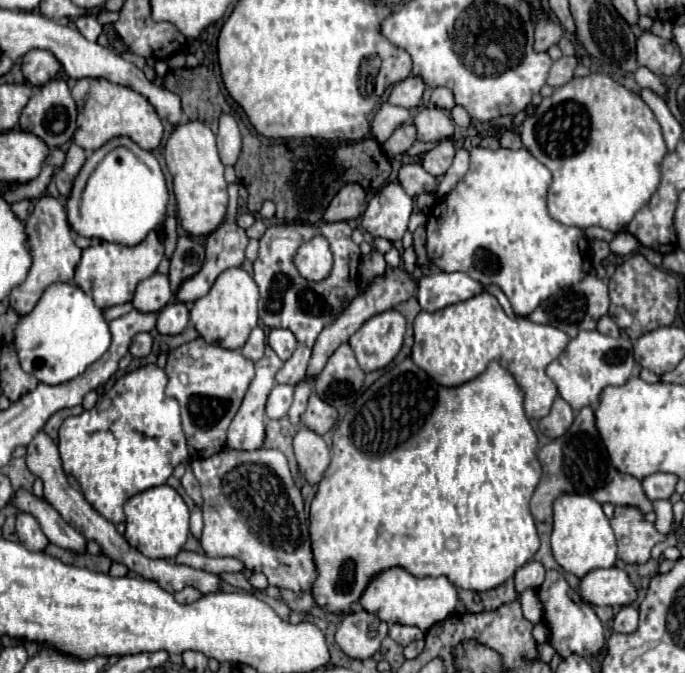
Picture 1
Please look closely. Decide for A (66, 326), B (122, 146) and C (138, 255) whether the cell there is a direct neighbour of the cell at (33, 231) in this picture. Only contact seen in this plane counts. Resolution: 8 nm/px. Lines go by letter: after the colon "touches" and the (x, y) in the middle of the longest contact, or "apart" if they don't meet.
A: touches (42, 293)
B: touches (67, 216)
C: touches (75, 266)

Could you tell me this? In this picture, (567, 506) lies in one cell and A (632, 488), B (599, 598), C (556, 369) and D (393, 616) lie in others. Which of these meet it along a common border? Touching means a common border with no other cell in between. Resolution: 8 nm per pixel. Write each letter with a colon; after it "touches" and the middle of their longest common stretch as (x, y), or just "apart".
A: touches (575, 493)
B: touches (596, 569)
C: apart
D: apart

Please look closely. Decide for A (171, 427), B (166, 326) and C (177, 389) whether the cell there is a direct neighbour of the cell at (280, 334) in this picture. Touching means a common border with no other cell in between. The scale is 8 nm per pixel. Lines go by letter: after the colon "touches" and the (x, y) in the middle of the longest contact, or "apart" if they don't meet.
A: apart
B: apart
C: apart

